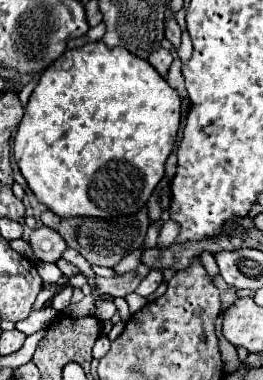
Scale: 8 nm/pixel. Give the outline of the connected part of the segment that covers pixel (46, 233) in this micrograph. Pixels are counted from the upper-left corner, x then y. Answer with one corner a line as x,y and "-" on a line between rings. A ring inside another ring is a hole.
37,227
31,233
29,245
31,245
33,257
37,261
49,261
49,263
55,263
57,259
60,259
65,247
67,247
63,237
49,227

